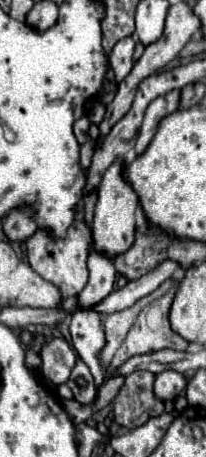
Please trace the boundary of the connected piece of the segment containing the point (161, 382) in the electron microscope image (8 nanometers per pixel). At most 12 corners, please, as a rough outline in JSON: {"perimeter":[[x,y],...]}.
{"perimeter":[[168,369],[156,375],[156,397],[174,399],[176,411],[188,407],[184,373]]}

